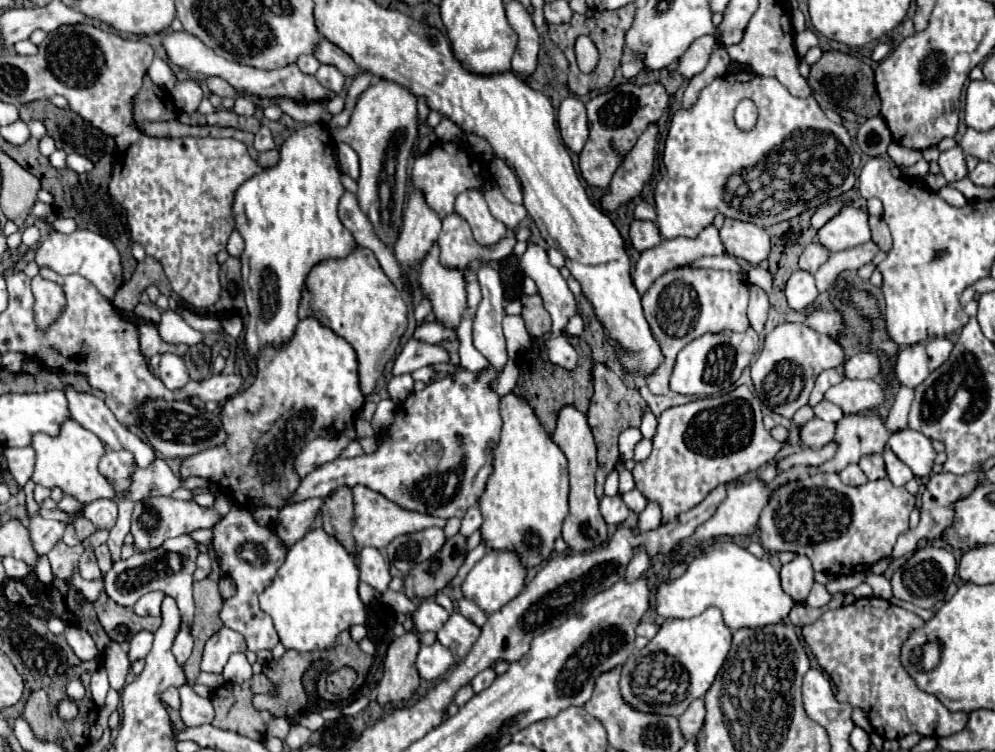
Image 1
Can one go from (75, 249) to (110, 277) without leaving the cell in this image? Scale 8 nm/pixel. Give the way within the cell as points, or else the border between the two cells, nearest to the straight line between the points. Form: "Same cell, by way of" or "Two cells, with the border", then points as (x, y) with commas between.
Same cell, by way of (94, 259)

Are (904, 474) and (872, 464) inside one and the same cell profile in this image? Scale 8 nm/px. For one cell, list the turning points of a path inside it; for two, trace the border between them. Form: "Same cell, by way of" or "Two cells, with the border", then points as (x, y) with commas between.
Two cells, with the border (883, 454), (887, 471), (887, 478)

